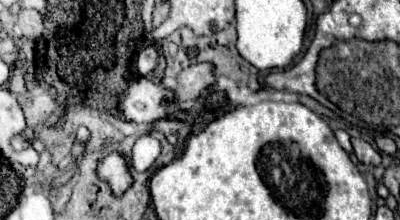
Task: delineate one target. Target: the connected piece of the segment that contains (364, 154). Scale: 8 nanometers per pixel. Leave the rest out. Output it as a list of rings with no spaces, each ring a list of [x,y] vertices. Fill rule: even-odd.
[[[352,137],[352,147],[356,153],[356,159],[364,165],[380,165],[380,153],[376,153],[376,149],[366,143],[364,139],[354,139]]]

